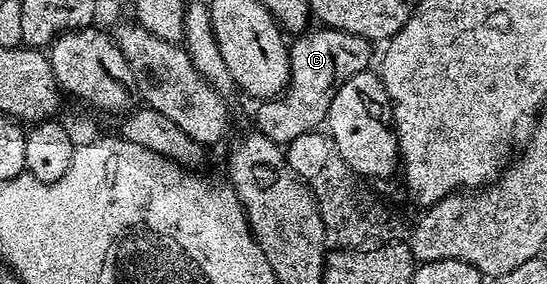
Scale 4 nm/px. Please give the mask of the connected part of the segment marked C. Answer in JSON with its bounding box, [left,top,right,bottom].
[255,26,372,146]

